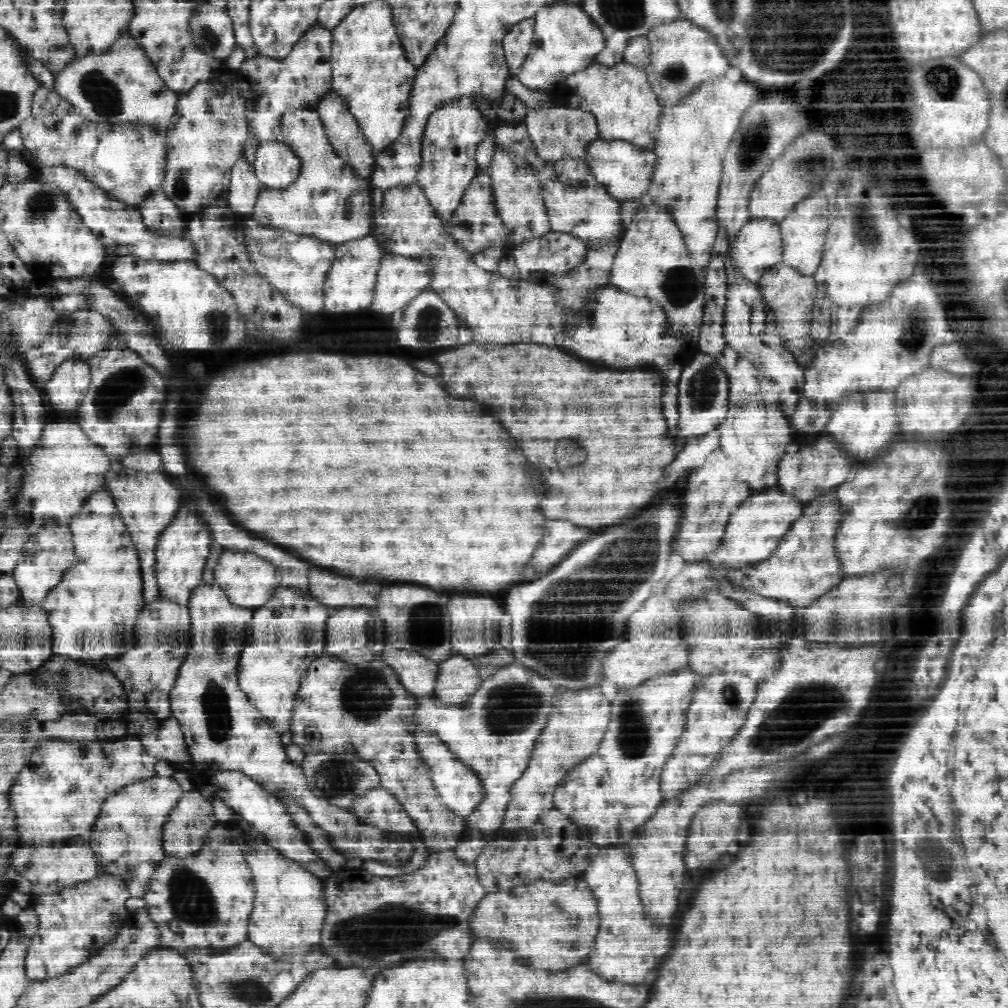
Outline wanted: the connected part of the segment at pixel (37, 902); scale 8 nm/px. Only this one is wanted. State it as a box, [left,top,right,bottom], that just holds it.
[25,866,130,982]

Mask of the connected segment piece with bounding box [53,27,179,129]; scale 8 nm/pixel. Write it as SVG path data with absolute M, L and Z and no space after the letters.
M130 27L108 50L75 55L58 68L53 77L53 88L66 97L82 116L94 122L146 122L158 129L166 129L175 115L179 99L179 93L170 89L158 74L153 60L146 56Z

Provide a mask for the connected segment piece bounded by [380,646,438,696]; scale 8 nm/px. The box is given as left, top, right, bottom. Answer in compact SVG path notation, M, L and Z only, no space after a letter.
M386 646L384 652L380 652L380 656L386 664L392 666L400 684L414 696L431 696L438 664L416 652L390 648L392 647Z

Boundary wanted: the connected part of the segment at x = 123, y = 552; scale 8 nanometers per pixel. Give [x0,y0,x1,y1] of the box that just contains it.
[41,491,142,660]

